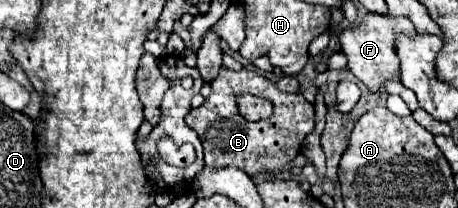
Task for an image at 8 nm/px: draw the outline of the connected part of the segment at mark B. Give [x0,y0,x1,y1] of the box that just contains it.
[185,69,315,177]

